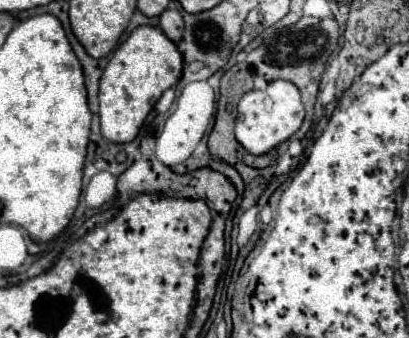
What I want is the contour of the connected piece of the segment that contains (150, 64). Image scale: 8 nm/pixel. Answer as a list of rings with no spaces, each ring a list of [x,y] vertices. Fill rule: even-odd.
[[[150,25],[136,27],[128,35],[128,39],[114,51],[106,69],[102,71],[102,79],[100,79],[100,129],[102,129],[102,135],[114,143],[132,141],[138,135],[140,125],[144,123],[146,115],[154,109],[160,95],[168,87],[174,87],[178,83],[178,79],[182,75],[182,67],[184,67],[184,57],[178,51],[176,43],[170,41],[158,27],[150,27]]]

